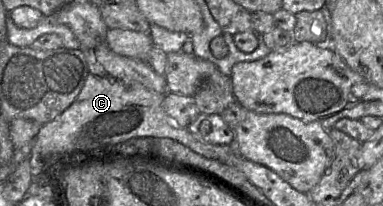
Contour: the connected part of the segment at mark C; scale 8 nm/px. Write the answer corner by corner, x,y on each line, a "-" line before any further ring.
89,73
76,100
54,120
42,125
30,142
32,175
38,158
73,149
91,149
103,144
117,145
141,137
169,138
203,157
234,166
237,154
235,144
213,145
194,136
165,113
163,99
163,94
140,84
128,84

